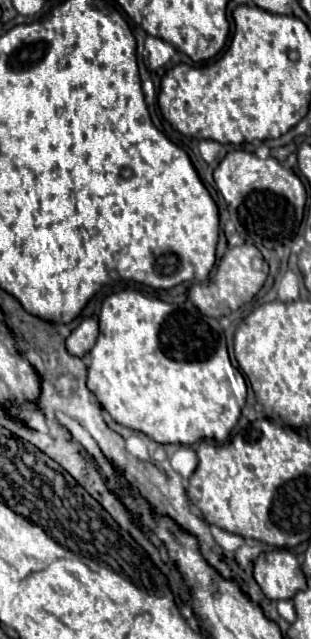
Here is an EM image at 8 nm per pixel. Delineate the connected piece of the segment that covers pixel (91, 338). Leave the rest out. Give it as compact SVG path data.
M84 318L78 328L72 330L72 334L68 336L66 340L66 348L70 354L74 356L84 356L90 352L90 348L94 346L96 342L96 336L98 336L98 322L92 320L92 318Z

